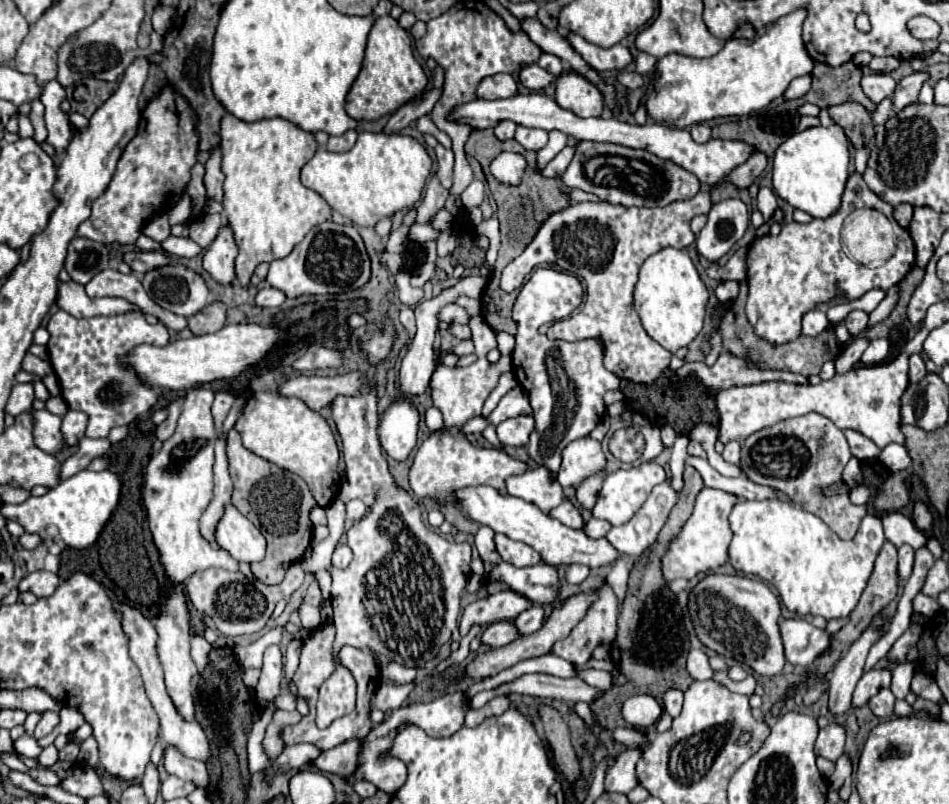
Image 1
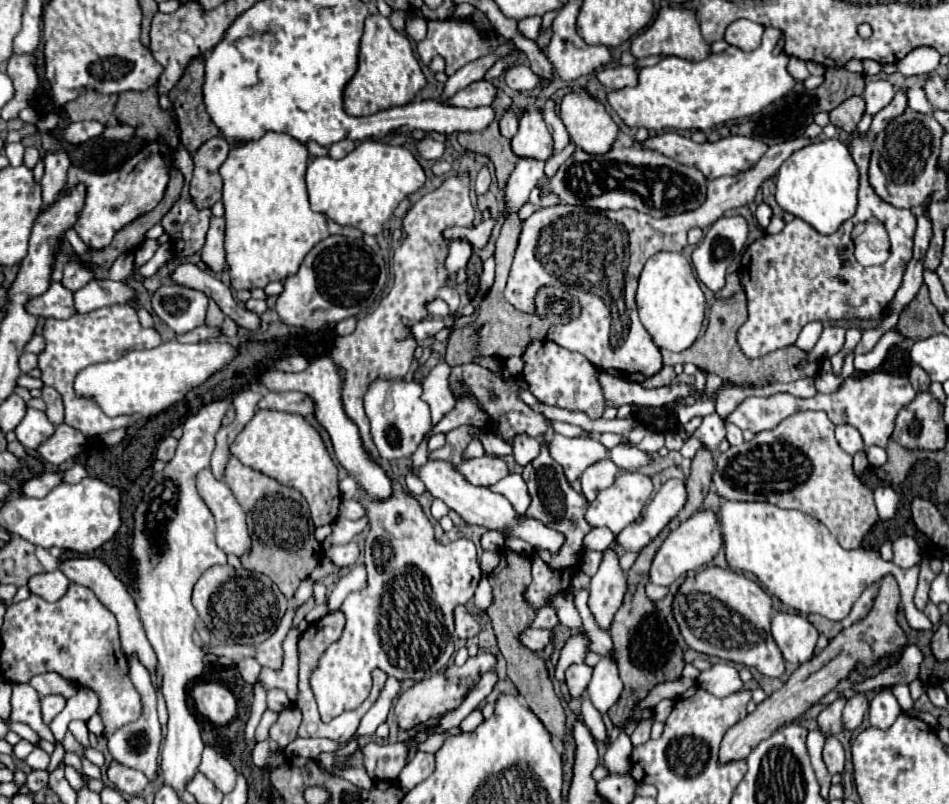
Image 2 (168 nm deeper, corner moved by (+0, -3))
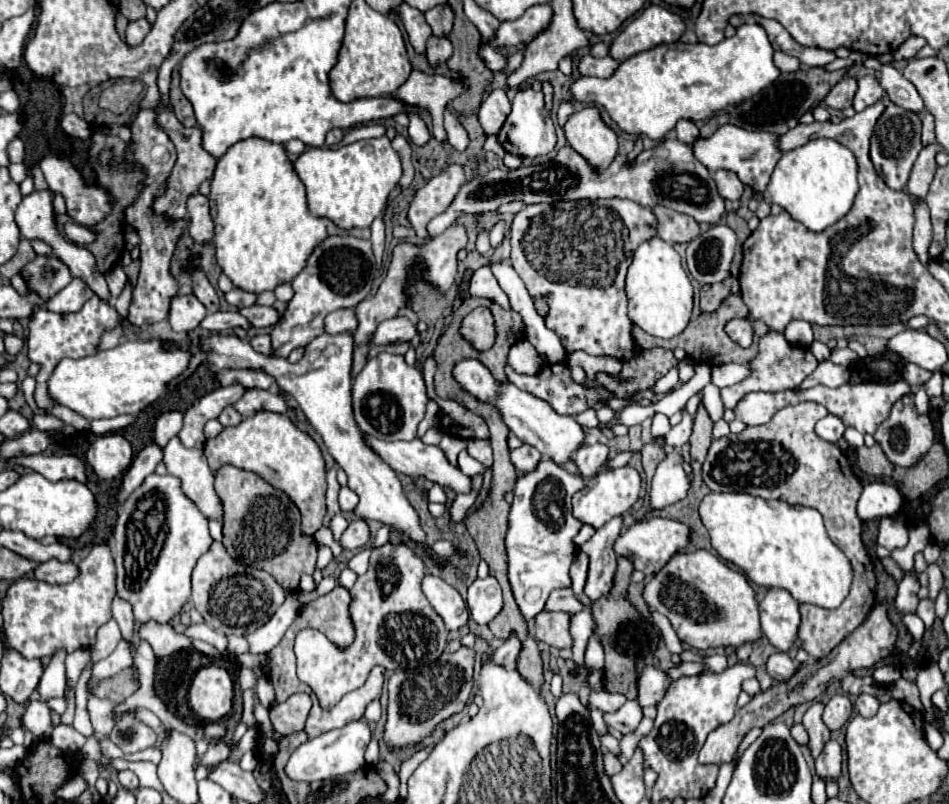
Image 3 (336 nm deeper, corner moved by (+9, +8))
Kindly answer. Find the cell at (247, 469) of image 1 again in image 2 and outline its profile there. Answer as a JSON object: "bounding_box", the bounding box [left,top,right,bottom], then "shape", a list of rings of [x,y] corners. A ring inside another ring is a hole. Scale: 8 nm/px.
{"bounding_box":[224,455,322,599],"shape":[[[234,455],[228,459],[224,481],[242,505],[252,537],[252,551],[240,559],[242,565],[248,571],[268,575],[280,591],[292,599],[300,581],[306,579],[322,559],[322,545],[314,537],[314,525],[306,499],[296,489],[290,489],[272,477],[242,465]]]}

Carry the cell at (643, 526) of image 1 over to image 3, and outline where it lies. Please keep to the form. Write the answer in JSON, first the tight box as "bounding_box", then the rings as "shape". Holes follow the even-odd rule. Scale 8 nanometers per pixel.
{"bounding_box":[651,448,689,508],"shape":[[[665,448],[665,458],[651,482],[651,508],[675,504],[687,496],[687,490],[689,480],[683,470],[683,456],[675,448]]]}

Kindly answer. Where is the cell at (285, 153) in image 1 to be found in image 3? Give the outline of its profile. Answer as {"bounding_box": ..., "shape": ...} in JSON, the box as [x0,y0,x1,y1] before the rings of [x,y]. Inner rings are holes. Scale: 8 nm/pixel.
{"bounding_box":[211,138,343,294],"shape":[[[249,138],[243,142],[233,144],[225,156],[217,160],[215,176],[211,180],[211,218],[215,222],[215,257],[217,264],[221,266],[223,274],[229,276],[229,280],[235,284],[235,288],[241,288],[245,292],[261,294],[265,290],[275,290],[281,284],[289,284],[303,268],[313,254],[313,250],[333,234],[343,234],[341,228],[337,228],[327,218],[315,218],[305,200],[305,186],[299,180],[299,176],[293,170],[293,164],[289,162],[285,148],[281,144],[273,144],[261,138]]]}

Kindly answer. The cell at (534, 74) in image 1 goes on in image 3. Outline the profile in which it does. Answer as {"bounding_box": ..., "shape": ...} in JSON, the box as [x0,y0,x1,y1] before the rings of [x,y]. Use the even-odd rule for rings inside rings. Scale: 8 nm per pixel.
{"bounding_box":[479,44,507,72],"shape":[[[481,44],[481,46],[479,46],[479,56],[483,58],[485,66],[489,66],[489,70],[493,70],[493,72],[503,70],[505,64],[507,64],[507,58],[505,58],[499,50],[491,48],[489,44]]]}

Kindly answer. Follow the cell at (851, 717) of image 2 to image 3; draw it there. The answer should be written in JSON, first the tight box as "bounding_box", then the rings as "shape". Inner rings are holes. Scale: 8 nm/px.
{"bounding_box":[823,694,853,730],"shape":[[[837,694],[833,696],[827,704],[825,704],[825,712],[823,712],[823,722],[829,730],[839,730],[851,716],[853,706],[851,700],[845,694]]]}

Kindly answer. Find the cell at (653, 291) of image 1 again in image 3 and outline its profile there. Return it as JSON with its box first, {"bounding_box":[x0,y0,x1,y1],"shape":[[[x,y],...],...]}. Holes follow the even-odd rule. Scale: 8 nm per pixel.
{"bounding_box":[625,236,693,338],"shape":[[[659,236],[645,240],[635,250],[633,262],[627,270],[625,292],[631,322],[643,328],[647,334],[657,338],[673,338],[685,330],[693,310],[693,286],[681,266],[681,256]]]}

